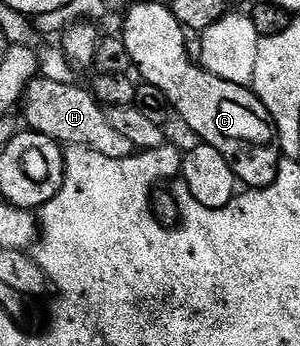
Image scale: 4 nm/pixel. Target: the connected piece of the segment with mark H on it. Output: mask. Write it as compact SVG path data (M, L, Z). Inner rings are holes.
M41 75L36 77L29 83L22 98L24 121L28 124L25 126L33 133L54 138L64 147L77 145L98 151L98 155L106 155L106 159L111 161L129 160L134 153L132 141L111 125L105 106L87 88L80 88L79 84L66 86Z

